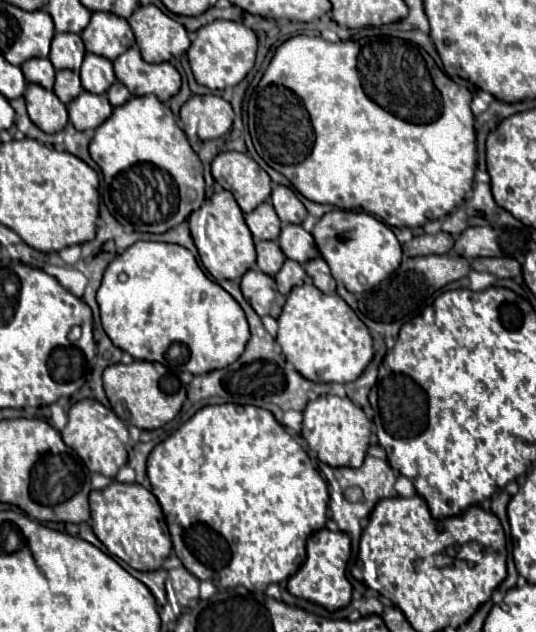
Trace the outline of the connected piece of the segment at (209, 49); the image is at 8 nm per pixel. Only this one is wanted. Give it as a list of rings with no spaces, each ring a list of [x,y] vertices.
[[[212,21],[212,23],[200,27],[196,31],[196,39],[192,41],[192,45],[188,49],[188,61],[190,61],[192,75],[194,75],[196,83],[200,83],[208,89],[226,89],[226,87],[238,85],[246,77],[246,73],[252,69],[254,59],[256,59],[256,35],[250,27],[246,27],[244,23],[236,23],[236,21]]]

